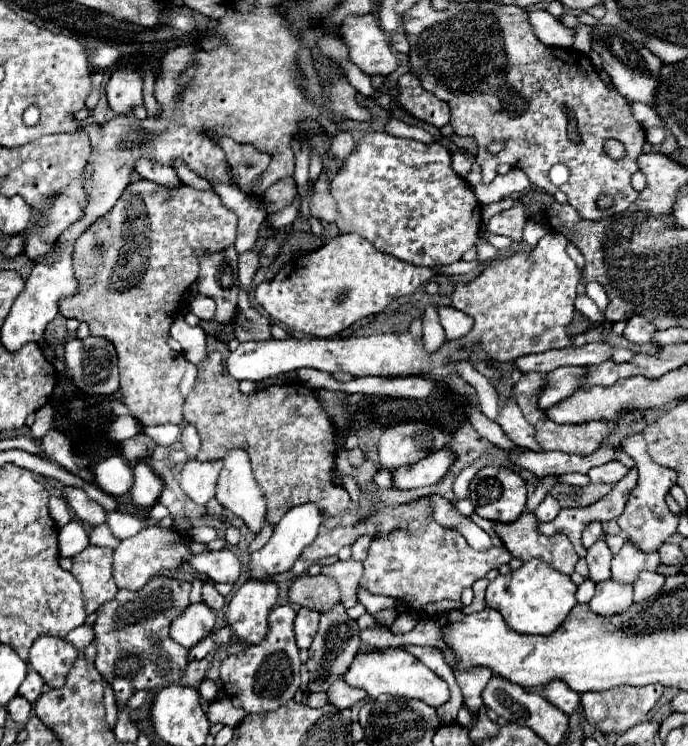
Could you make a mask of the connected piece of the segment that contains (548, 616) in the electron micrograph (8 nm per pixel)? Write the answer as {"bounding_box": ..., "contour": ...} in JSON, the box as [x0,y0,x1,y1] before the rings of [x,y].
{"bounding_box":[485,561,577,635],"contour":[[[529,561],[517,571],[509,571],[507,575],[495,577],[487,587],[485,599],[489,607],[497,609],[503,615],[503,619],[513,631],[527,635],[549,635],[563,623],[569,611],[577,605],[575,591],[577,585],[571,581],[571,577],[559,573],[557,569],[551,569],[543,561]]]}

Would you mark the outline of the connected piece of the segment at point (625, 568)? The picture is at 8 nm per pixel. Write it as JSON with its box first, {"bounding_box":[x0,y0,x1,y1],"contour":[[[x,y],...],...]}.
{"bounding_box":[613,541,659,583],"contour":[[[625,541],[621,551],[613,557],[613,579],[633,583],[641,571],[655,571],[659,567],[659,553],[645,553],[635,543]]]}

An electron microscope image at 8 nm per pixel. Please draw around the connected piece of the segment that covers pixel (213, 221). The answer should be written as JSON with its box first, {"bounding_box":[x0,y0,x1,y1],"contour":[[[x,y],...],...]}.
{"bounding_box":[61,179,237,425],"contour":[[[135,179],[109,215],[97,219],[79,239],[73,255],[81,291],[61,301],[61,315],[85,321],[93,335],[109,339],[119,355],[121,395],[129,413],[141,425],[181,425],[183,395],[179,381],[185,373],[185,357],[167,347],[169,327],[173,323],[185,296],[185,291],[197,279],[197,257],[201,253],[221,251],[235,243],[237,215],[229,211],[215,191],[197,191],[183,185],[177,191],[167,191],[151,181]]]}

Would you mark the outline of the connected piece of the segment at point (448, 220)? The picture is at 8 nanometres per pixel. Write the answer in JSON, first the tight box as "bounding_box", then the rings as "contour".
{"bounding_box":[329,133,481,265],"contour":[[[365,133],[343,165],[329,181],[329,193],[337,203],[337,227],[341,233],[357,233],[377,251],[415,265],[451,265],[475,243],[481,227],[481,205],[473,187],[451,167],[449,151],[439,145],[425,145],[415,139],[401,139],[387,133]]]}

